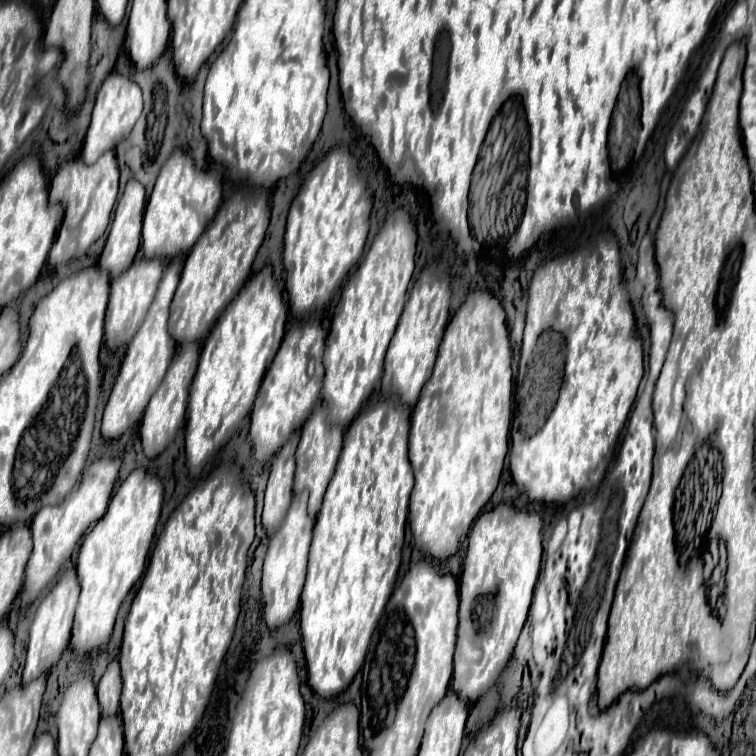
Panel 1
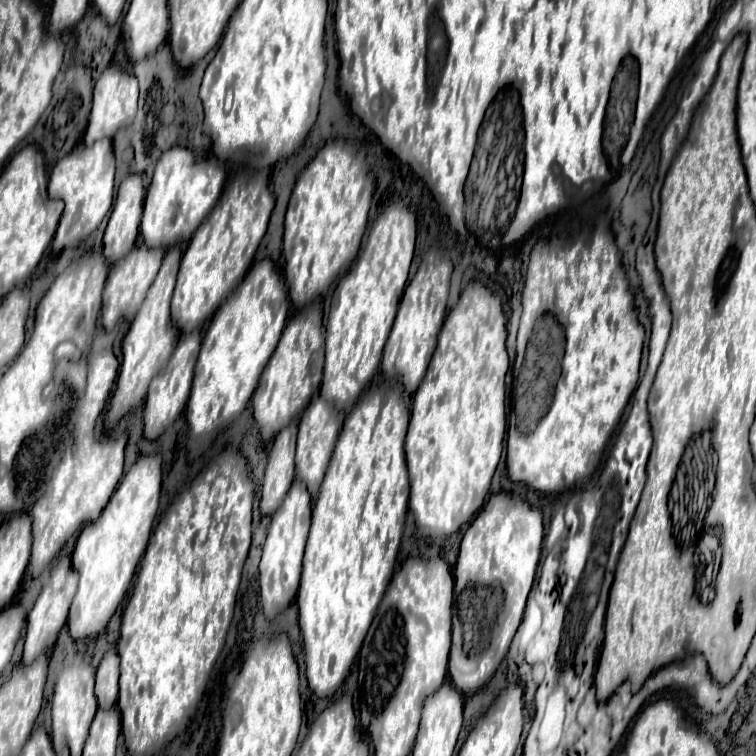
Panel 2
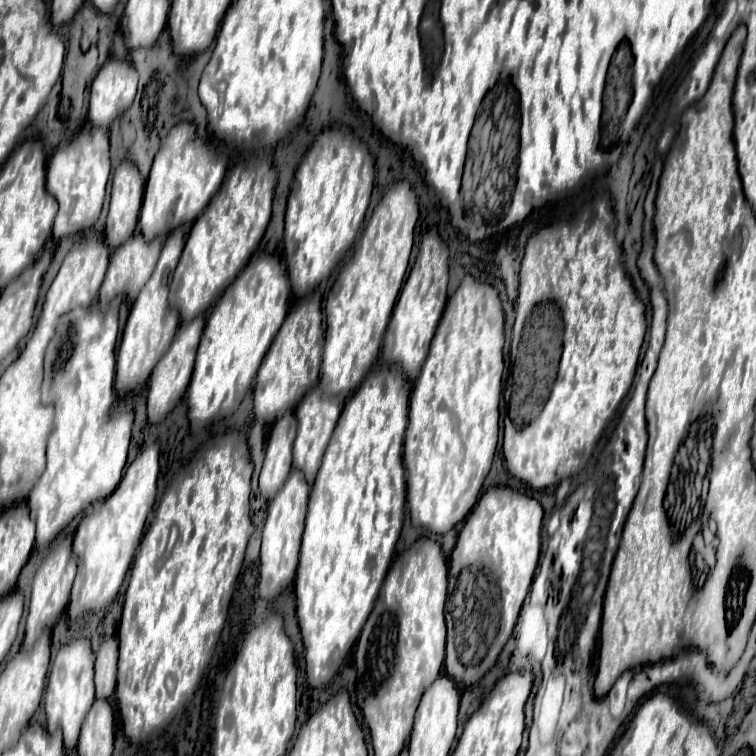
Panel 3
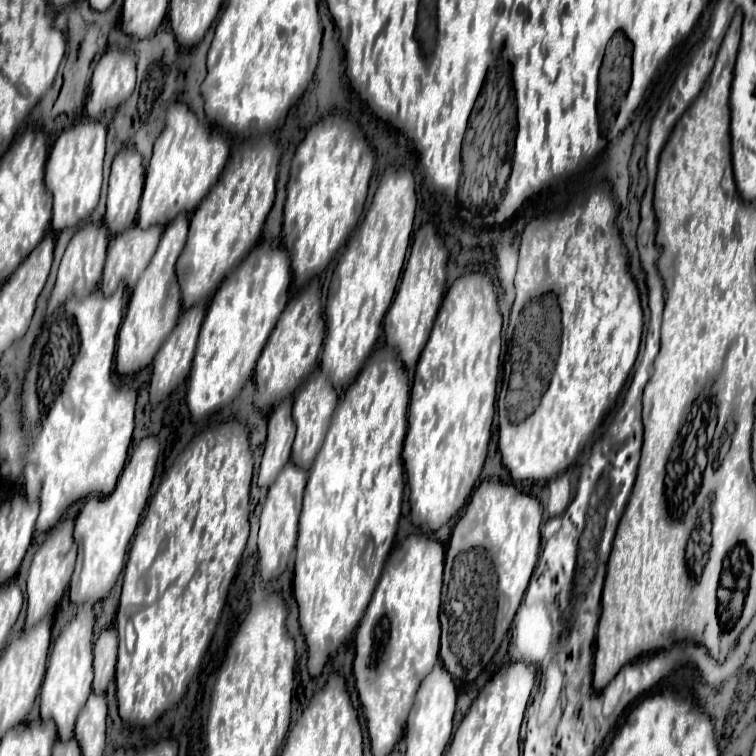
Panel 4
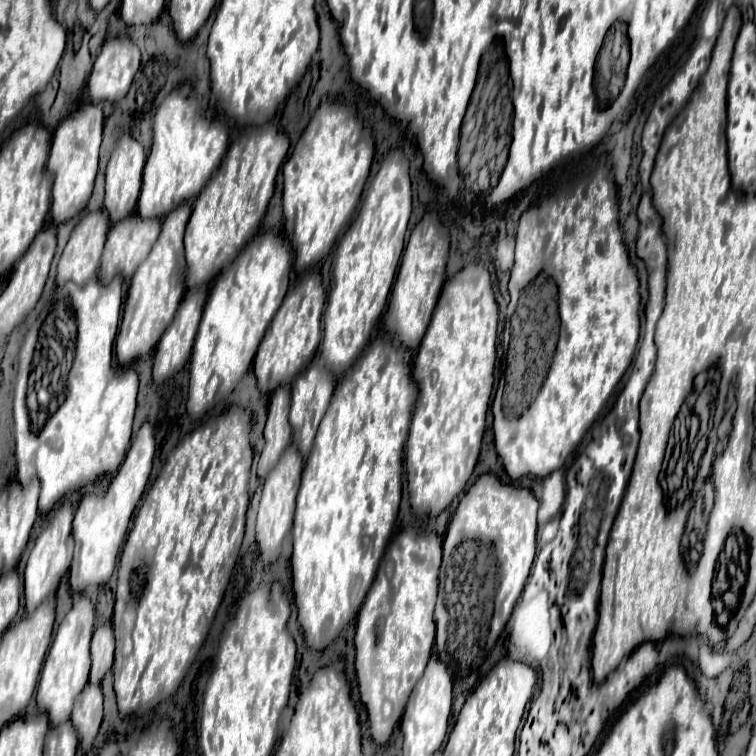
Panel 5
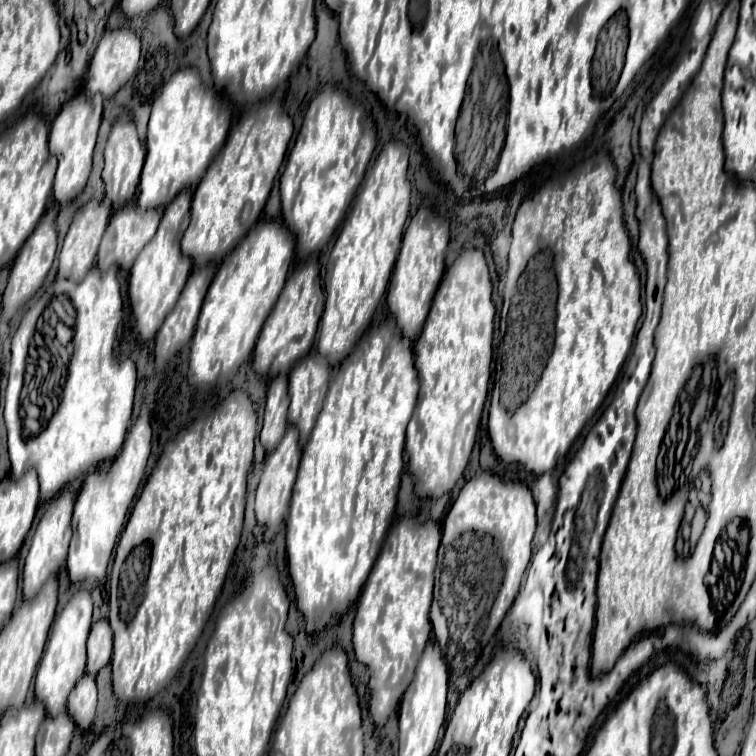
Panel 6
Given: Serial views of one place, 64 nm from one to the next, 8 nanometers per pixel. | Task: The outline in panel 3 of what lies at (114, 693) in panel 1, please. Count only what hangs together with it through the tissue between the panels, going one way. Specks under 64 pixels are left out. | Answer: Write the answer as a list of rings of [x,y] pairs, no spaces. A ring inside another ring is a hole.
[[[108,636],[102,640],[100,650],[96,654],[96,696],[110,698],[116,688],[116,662],[118,662],[118,640],[116,636]]]

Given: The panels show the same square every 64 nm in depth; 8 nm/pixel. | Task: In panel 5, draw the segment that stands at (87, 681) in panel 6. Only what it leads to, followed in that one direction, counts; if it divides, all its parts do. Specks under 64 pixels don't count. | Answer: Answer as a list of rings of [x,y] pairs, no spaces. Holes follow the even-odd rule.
[[[88,682],[72,708],[72,724],[80,736],[84,752],[90,750],[102,722],[102,692],[98,684]]]

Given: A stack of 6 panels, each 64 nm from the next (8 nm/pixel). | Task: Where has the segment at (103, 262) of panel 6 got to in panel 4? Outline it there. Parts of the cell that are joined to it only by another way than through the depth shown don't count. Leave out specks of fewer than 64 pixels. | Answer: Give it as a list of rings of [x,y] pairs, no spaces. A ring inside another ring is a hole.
[[[132,224],[128,230],[112,236],[102,274],[102,292],[106,296],[110,296],[120,282],[134,288],[140,272],[144,272],[152,252],[156,250],[160,234],[160,226],[140,230],[136,224]]]

